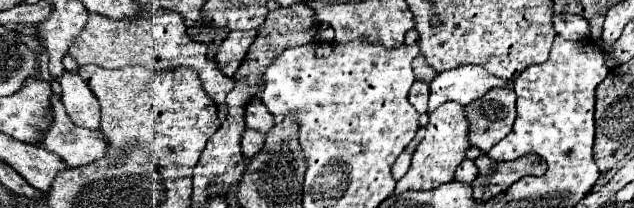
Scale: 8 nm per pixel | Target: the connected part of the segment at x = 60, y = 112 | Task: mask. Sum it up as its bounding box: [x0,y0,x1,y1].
[44,101,106,167]

